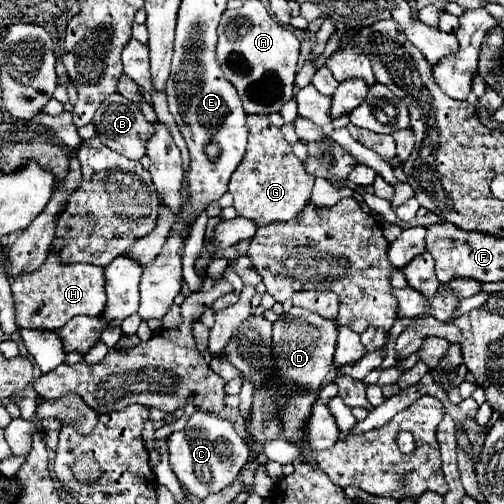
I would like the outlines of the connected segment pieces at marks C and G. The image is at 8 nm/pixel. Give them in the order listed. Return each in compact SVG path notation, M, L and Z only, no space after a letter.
M197 411L191 415L183 431L177 431L169 437L169 455L171 467L181 485L189 489L199 499L205 499L211 493L217 493L231 485L249 457L247 439L235 431L229 419L221 419L217 415Z
M251 115L247 119L247 125L249 125L247 153L229 179L229 193L235 199L233 207L237 209L239 215L255 221L257 227L275 221L279 223L291 221L309 201L315 177L309 175L303 163L299 163L299 159L293 155L291 145L285 141L279 127L275 127L273 123L269 127L257 115Z

